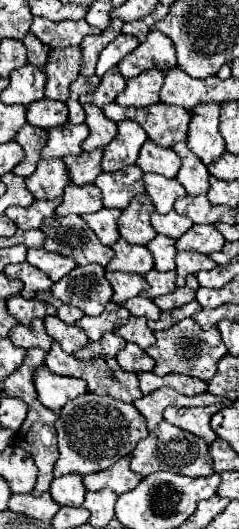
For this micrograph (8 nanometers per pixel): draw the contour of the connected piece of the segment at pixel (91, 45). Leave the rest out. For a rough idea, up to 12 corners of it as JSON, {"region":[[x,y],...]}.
{"region":[[122,21],[110,25],[94,37],[84,37],[80,73],[90,77],[100,51],[122,33]]}

